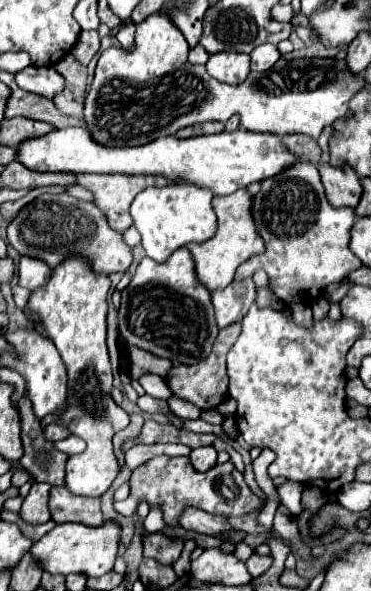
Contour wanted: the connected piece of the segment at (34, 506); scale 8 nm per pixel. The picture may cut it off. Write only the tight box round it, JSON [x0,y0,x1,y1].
[19,483,51,525]

